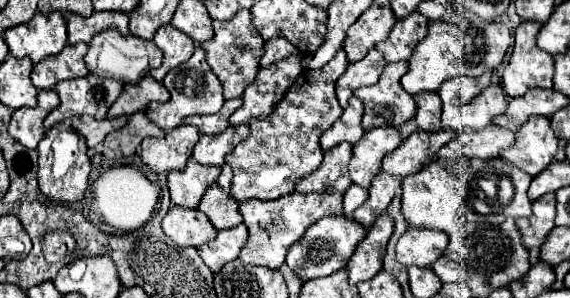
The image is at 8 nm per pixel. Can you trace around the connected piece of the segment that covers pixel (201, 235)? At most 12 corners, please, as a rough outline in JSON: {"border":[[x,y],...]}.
{"border":[[169,208],[163,232],[177,246],[217,236],[203,212]]}

